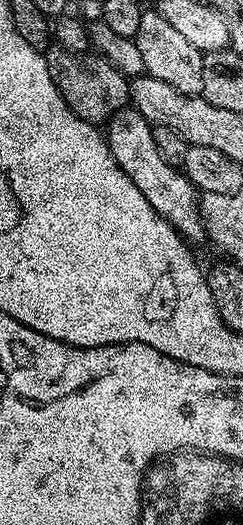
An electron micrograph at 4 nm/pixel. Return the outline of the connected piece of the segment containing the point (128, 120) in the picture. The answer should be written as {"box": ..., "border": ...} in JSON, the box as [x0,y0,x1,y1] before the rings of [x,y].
{"box":[106,107,204,243],"border":[[[131,107],[119,109],[116,114],[109,117],[106,122],[106,140],[118,167],[130,175],[134,187],[146,195],[146,201],[150,203],[162,219],[166,219],[174,226],[180,236],[189,243],[204,241],[204,220],[200,214],[200,197],[198,190],[177,166],[166,163],[162,155],[154,147],[154,135],[152,122]]]}

